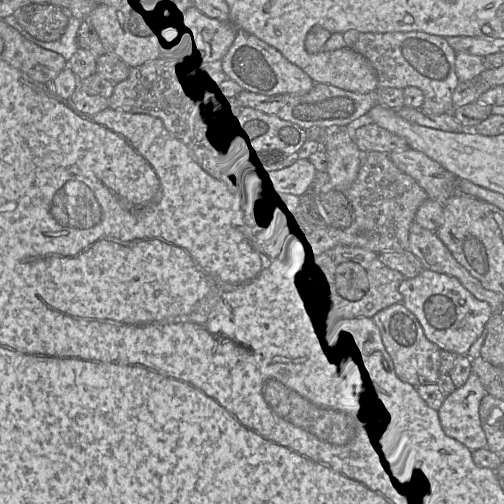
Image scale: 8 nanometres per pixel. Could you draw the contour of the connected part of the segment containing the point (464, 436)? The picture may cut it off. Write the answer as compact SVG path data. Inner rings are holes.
M471 372L465 384L446 396L437 410L443 432L470 451L487 447L479 417L479 406L486 394L479 377Z

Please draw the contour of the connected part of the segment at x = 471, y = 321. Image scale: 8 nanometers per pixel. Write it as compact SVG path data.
M424 269L415 278L403 280L403 282L399 286L398 291L403 296L402 304L404 304L404 306L417 318L417 320L419 321L423 329L425 337L429 341L434 343L436 346L438 346L441 350L453 352L459 356L465 356L467 354L468 350L473 345L473 343L481 336L482 332L484 331L486 327L487 322L489 321L493 313L488 303L476 299L467 289L463 287L463 285L455 277L448 276L446 274L437 273L431 270L427 270L427 269Z

